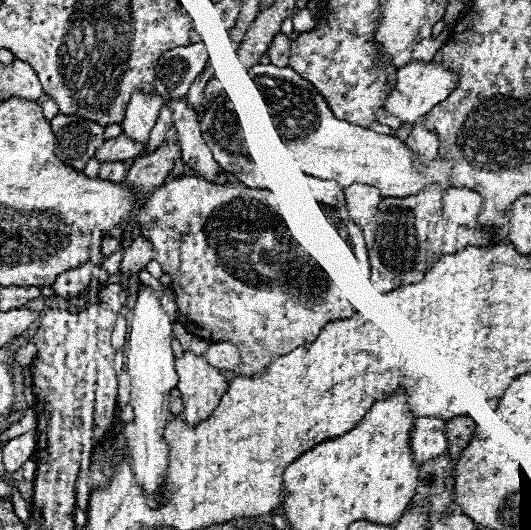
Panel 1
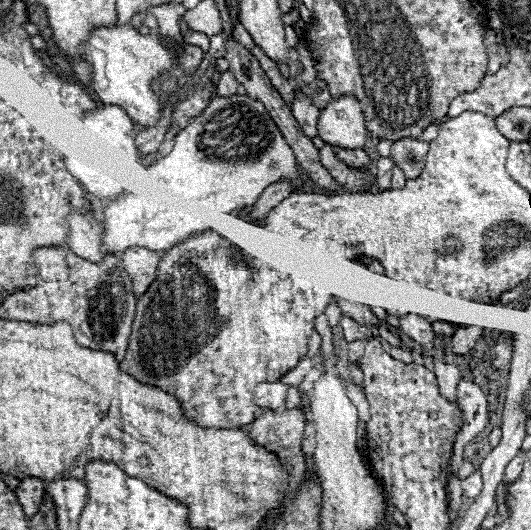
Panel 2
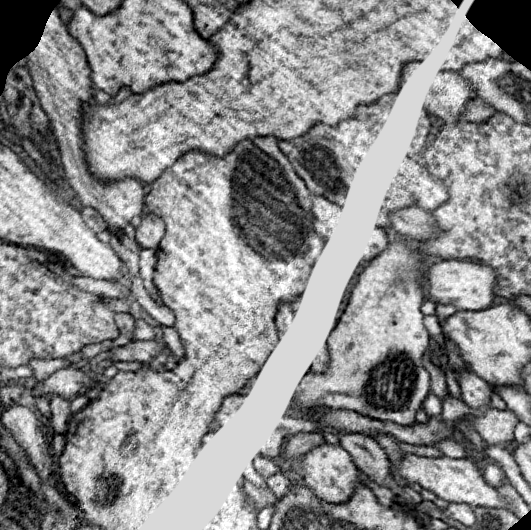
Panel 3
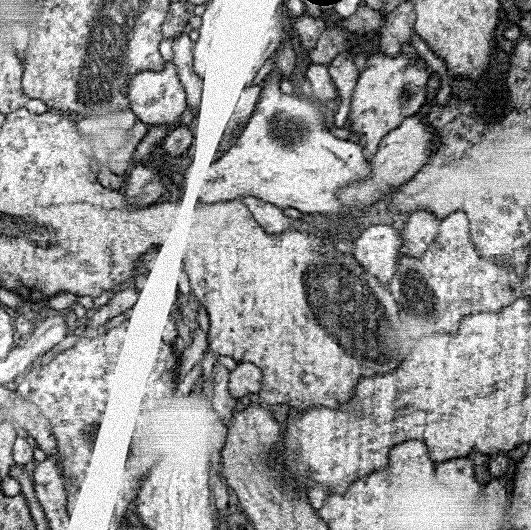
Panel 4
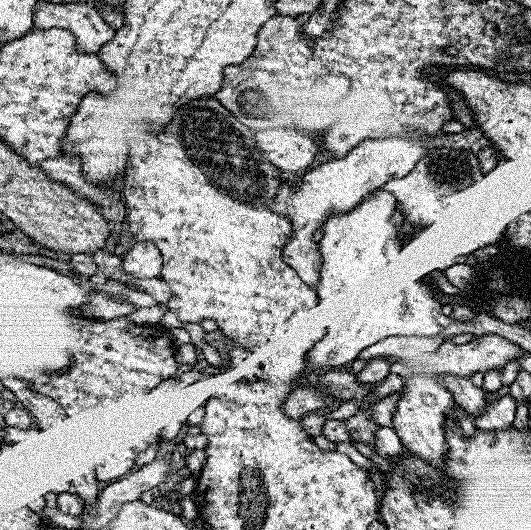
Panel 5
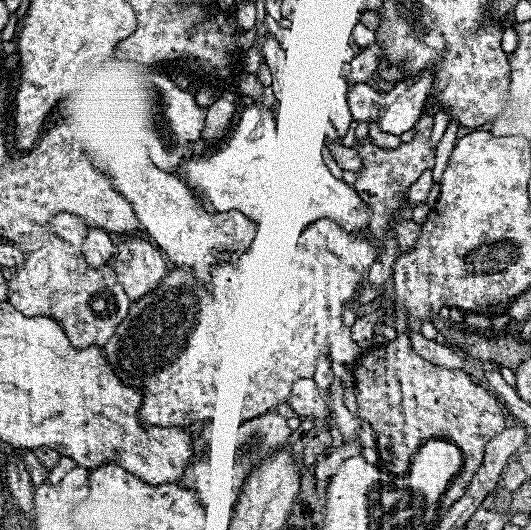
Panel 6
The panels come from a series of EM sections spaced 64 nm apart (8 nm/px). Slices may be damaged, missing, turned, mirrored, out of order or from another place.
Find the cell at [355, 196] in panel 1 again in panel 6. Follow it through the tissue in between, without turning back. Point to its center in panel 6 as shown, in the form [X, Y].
[141, 265]

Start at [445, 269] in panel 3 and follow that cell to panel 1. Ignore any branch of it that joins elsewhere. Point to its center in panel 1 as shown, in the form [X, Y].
[421, 85]

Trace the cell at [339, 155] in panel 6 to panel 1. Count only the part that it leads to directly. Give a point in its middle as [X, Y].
[121, 149]

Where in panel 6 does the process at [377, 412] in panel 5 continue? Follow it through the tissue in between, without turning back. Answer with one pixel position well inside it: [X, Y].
[384, 141]

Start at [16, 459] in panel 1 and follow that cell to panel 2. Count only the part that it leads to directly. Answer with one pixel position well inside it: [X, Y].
[472, 487]

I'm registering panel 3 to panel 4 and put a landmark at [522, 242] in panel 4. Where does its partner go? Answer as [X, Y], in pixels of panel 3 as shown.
[453, 136]

